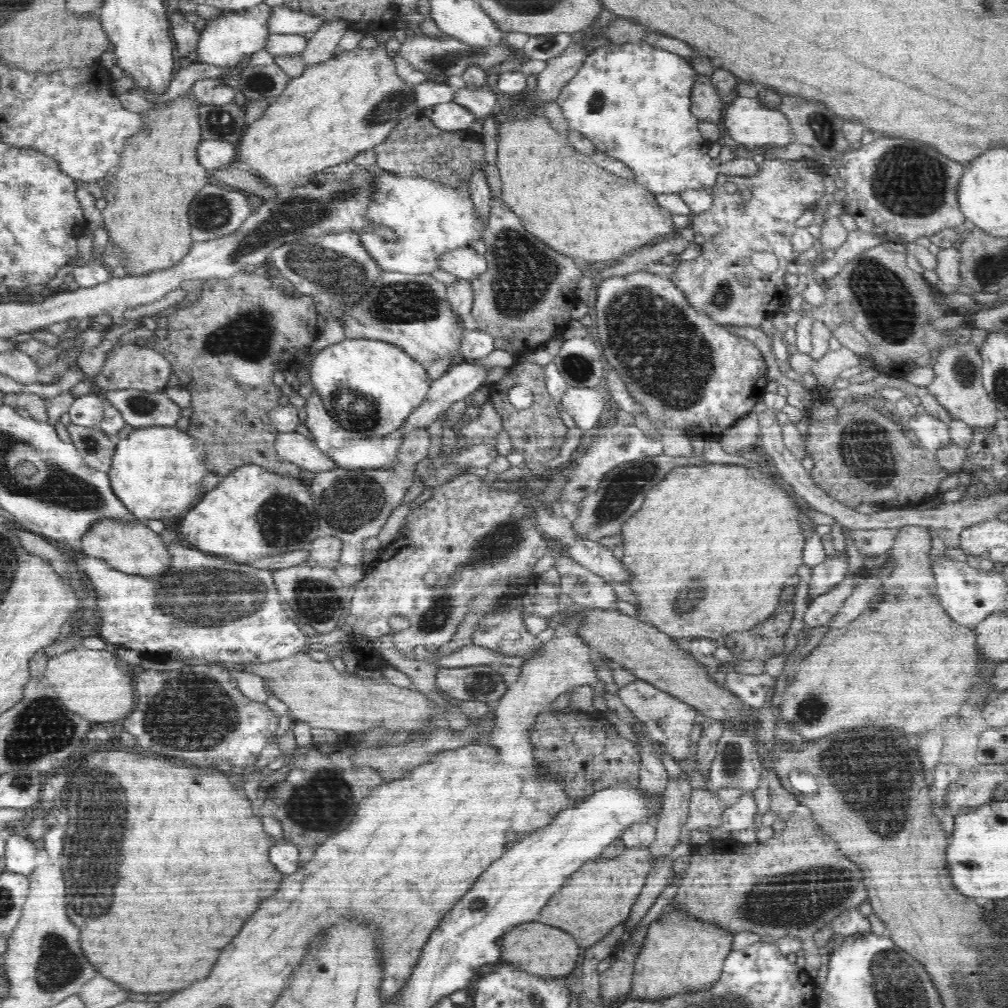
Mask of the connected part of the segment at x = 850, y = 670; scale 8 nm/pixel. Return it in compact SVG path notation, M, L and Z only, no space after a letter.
M901 527L887 555L895 559L895 566L870 606L844 628L828 631L811 654L797 663L798 670L792 684L781 686L780 719L793 724L805 741L860 726L888 726L908 734L918 734L934 728L950 714L957 716L969 700L968 696L972 697L972 692L982 686L984 662L976 648L976 632L974 628L958 626L940 606L939 598L934 594L937 589L934 588L930 550L932 537L928 528Z

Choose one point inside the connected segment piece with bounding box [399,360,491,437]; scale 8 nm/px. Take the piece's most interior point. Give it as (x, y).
(461, 379)

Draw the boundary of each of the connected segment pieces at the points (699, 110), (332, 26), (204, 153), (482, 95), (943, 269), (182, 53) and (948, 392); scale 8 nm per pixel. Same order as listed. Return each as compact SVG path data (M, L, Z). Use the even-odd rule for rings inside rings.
M697 80L691 88L691 111L698 120L719 123L723 118L722 96L708 80Z
M331 20L313 32L313 37L307 40L301 57L307 65L315 65L330 60L340 51L338 42L349 29L346 20Z
M202 139L198 144L198 159L200 165L208 172L236 164L237 150L232 143L223 140Z
M486 87L455 88L454 93L456 93L456 96L452 101L466 107L477 118L485 118L498 111L498 96Z
M957 245L941 249L936 258L938 264L935 270L938 273L939 286L935 287L935 290L942 298L949 294L958 293L962 279L959 271L961 254Z
M172 10L169 14L169 25L171 35L176 46L176 54L180 60L184 62L192 62L200 64L198 59L198 40L200 40L200 32L194 25L188 22L188 15Z
M952 343L938 349L936 353L936 360L931 366L934 369L934 380L926 386L926 389L948 410L953 419L962 420L970 425L972 432L984 431L984 434L989 434L1003 416L983 385L982 357L978 347L972 343Z

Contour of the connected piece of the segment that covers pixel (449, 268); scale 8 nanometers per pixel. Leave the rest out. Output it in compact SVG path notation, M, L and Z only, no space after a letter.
M471 246L440 253L437 261L444 272L470 282L487 271L485 255L480 255Z

